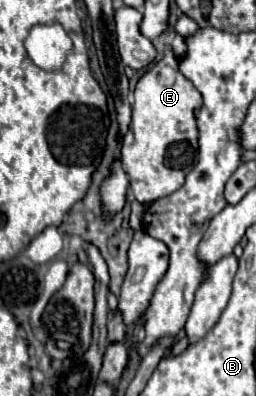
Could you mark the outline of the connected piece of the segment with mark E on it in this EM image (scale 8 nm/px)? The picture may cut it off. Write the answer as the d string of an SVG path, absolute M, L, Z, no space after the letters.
M170 47L164 58L148 70L136 84L130 130L122 144L122 168L128 174L130 190L140 204L150 204L180 190L198 154L198 110L202 96L178 70L178 60Z

